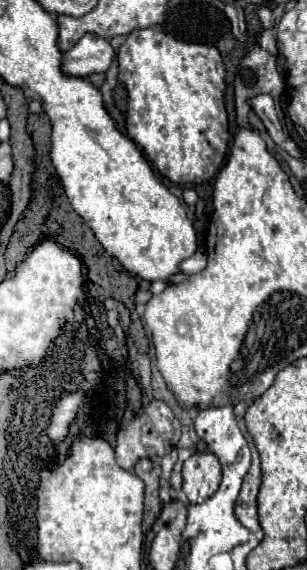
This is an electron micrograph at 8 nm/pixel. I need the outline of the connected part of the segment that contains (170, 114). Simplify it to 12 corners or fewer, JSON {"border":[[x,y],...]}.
{"border":[[162,26],[116,54],[126,132],[180,186],[228,148],[224,62]]}

